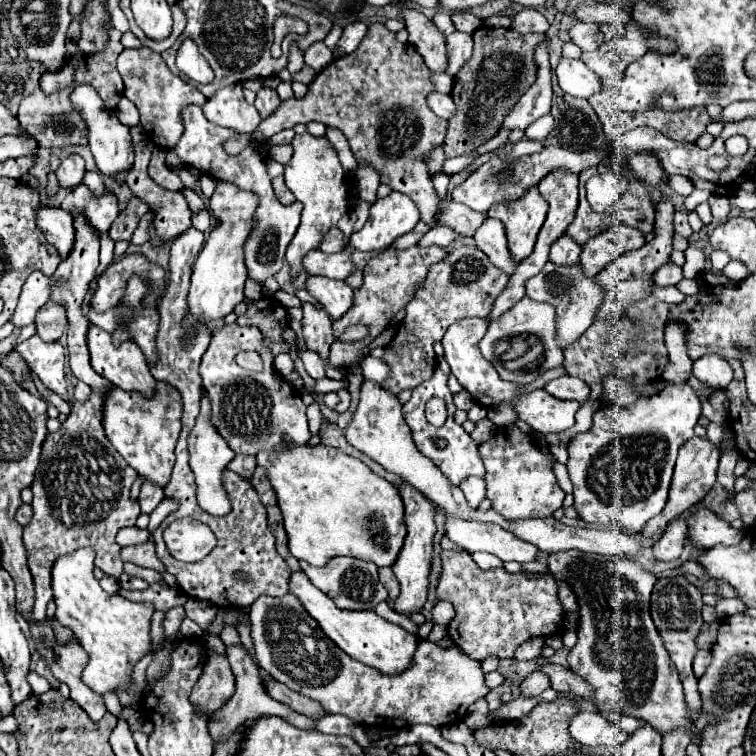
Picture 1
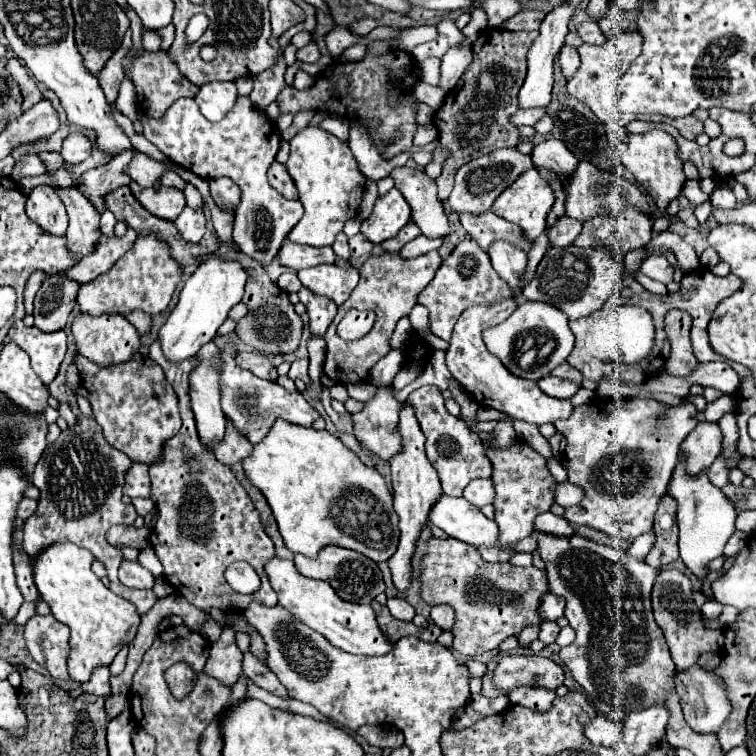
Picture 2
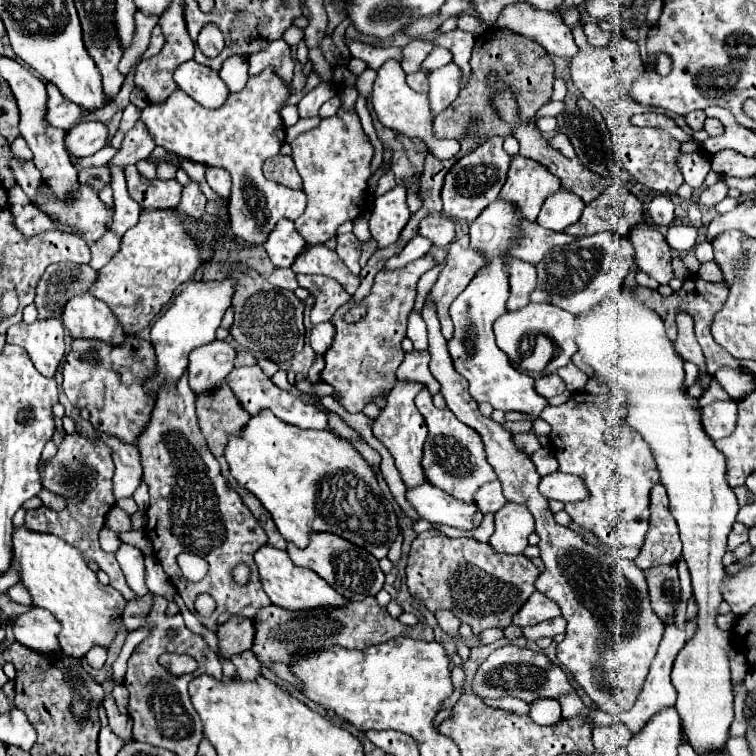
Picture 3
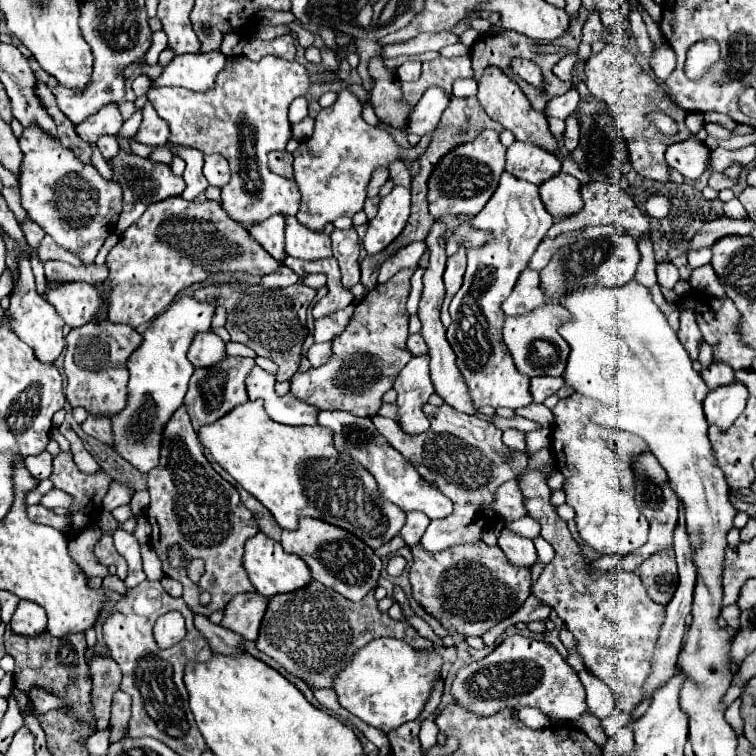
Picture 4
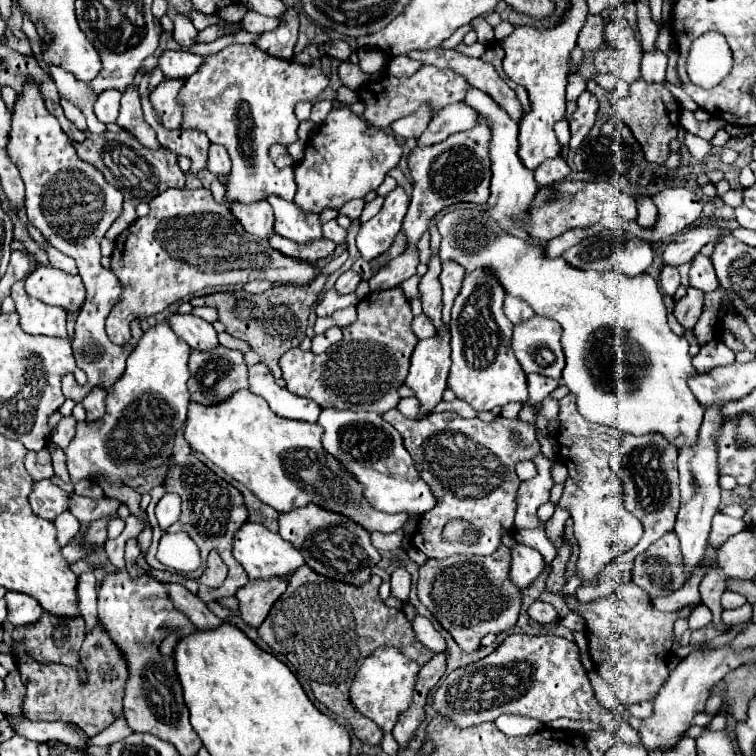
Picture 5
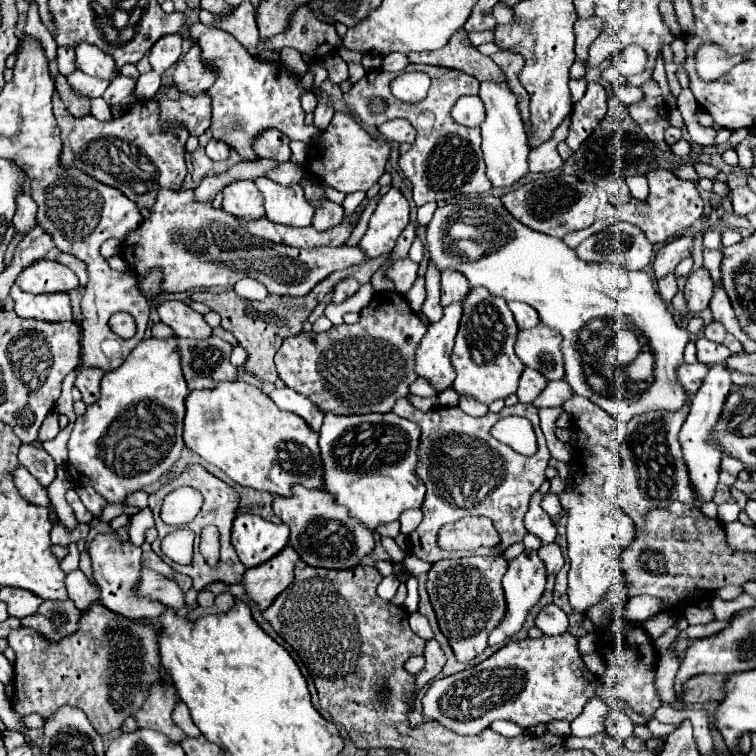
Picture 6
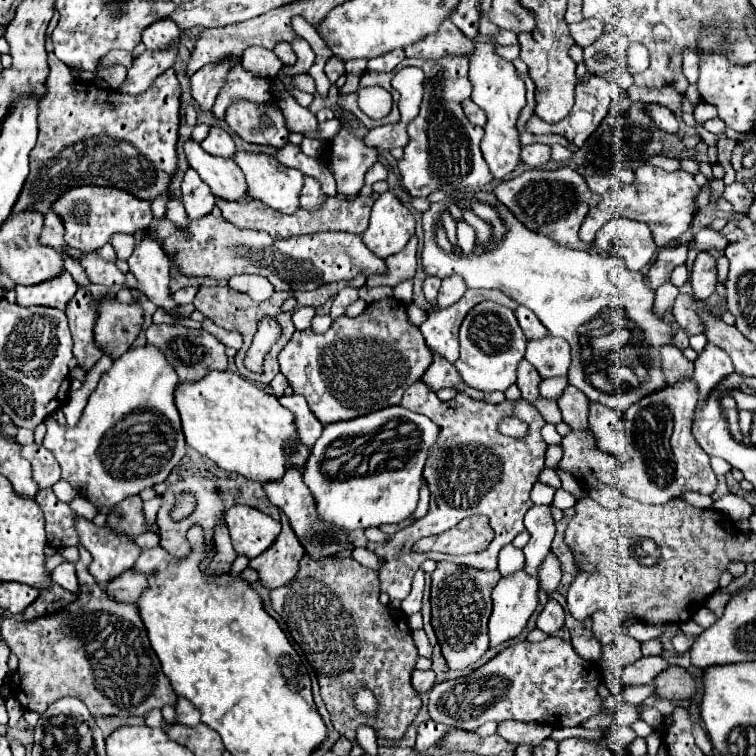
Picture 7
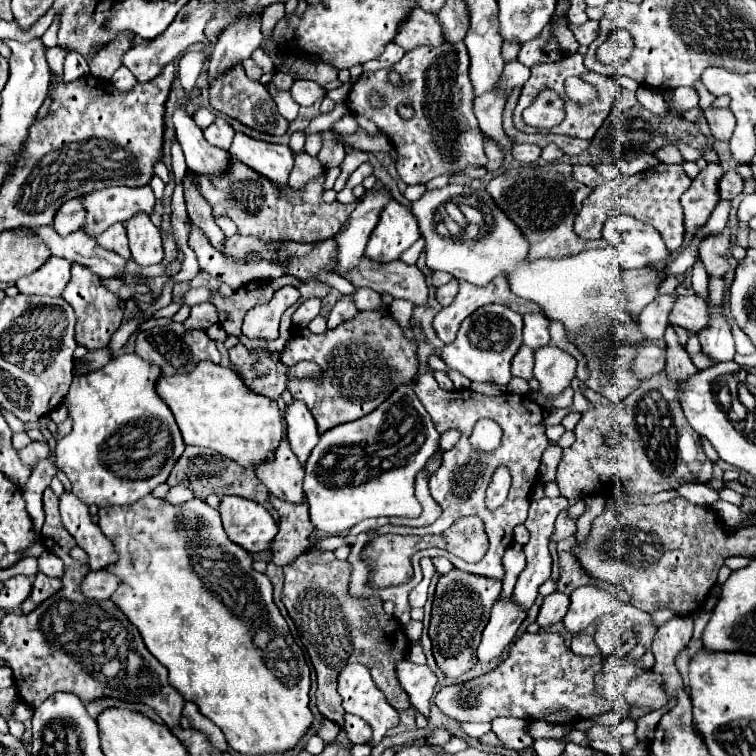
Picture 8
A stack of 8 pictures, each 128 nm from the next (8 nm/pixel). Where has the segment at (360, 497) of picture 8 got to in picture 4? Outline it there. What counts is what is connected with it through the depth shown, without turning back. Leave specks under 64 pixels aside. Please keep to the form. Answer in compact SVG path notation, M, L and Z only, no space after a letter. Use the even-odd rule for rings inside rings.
M322 410L318 416L318 424L326 426L334 432L334 442L336 442L336 448L340 452L348 452L356 462L364 464L364 468L376 478L376 482L380 486L380 494L384 500L394 502L404 512L420 510L430 520L444 518L444 516L450 516L454 512L452 500L448 500L438 488L432 488L432 484L428 484L428 480L424 480L416 472L416 468L412 468L412 464L408 460L404 460L404 456L398 450L388 446L388 442L376 432L370 418L358 418L354 414L338 412L338 410L332 410L332 412Z

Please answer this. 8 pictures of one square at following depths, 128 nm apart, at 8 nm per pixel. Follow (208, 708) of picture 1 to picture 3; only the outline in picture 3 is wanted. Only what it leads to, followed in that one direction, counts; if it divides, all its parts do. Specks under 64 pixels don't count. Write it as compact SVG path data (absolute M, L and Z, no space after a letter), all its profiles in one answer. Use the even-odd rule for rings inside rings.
M232 616L218 628L218 650L224 660L252 648L252 620ZM176 653L163 654L160 658L160 664L164 664L164 668L168 668L168 672L174 676L192 673L198 667L197 662L192 657Z

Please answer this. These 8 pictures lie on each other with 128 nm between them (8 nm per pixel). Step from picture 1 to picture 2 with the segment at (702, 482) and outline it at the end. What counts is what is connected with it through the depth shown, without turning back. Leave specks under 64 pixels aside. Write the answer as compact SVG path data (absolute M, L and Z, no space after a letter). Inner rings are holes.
M702 422L698 424L682 442L682 456L686 472L690 476L700 476L702 470L710 468L712 462L720 456L722 450L722 432L718 424ZM650 530L650 532L646 532L646 534L638 536L638 538L630 544L628 552L630 552L632 556L636 556L636 558L640 558L640 560L644 560L652 546L654 546L654 530Z

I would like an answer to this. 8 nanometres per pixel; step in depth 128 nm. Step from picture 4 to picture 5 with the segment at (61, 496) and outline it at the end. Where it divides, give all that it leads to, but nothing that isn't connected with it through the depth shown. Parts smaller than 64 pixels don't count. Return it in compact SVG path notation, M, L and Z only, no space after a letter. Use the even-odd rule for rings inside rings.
M70 494L70 504L68 510L80 520L80 522L94 522L98 518L104 518L108 514L114 514L118 510L120 502L114 498L102 498L102 500L92 500L84 498L78 494Z

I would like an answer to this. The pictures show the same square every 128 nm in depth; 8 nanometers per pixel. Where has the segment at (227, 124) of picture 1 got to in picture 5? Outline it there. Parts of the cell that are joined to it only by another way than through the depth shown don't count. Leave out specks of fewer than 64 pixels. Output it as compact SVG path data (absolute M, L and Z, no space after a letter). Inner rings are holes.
M166 50L158 58L158 66L164 72L164 78L178 78L178 80L188 80L198 68L204 64L200 56L190 56L180 50Z

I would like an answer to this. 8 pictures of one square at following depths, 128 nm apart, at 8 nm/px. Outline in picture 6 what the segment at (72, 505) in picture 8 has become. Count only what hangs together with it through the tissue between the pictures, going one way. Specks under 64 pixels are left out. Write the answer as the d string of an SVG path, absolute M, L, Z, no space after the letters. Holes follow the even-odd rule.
M112 532L112 534L98 534L96 540L90 544L88 554L92 558L94 580L100 586L100 604L104 604L104 608L128 620L154 620L166 610L160 602L138 598L136 594L140 582L140 556L142 556L140 548L132 546L130 542L120 542Z

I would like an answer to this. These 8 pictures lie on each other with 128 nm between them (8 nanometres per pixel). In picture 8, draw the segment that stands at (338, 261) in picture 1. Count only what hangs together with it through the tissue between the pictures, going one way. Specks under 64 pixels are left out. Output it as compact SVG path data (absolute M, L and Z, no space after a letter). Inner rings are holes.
M186 106L174 112L174 126L190 172L202 176L224 176L228 172L230 154L206 144L202 130L194 124L192 118L188 118Z

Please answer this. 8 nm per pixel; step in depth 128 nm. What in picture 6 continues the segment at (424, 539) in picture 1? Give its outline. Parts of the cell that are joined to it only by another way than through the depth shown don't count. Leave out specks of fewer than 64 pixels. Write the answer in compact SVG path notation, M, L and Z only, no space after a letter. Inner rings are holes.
M462 302L444 308L442 320L428 326L428 332L416 348L416 376L432 384L436 394L452 386L454 368L450 364L450 354L454 346L454 336L462 316Z

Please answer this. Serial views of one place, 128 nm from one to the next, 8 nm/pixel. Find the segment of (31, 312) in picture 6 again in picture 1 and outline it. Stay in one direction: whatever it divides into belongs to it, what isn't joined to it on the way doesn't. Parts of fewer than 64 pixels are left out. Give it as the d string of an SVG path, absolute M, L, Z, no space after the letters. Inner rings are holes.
M32 336L30 340L22 342L16 350L46 388L56 392L62 400L70 402L64 378L64 348L60 342L46 344L40 340L40 336Z

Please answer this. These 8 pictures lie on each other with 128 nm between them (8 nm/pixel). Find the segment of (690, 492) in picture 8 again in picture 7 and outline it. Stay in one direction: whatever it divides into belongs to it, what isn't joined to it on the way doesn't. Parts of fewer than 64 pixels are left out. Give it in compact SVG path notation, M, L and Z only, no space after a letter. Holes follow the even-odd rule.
M728 494L720 500L714 502L714 508L728 514L732 520L738 520L738 518L750 518L754 514L754 506L748 504L744 498L740 496L734 496L734 494Z

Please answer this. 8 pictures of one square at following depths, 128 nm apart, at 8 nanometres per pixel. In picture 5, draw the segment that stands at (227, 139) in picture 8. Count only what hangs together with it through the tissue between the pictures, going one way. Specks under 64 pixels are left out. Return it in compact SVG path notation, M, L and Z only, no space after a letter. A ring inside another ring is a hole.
M218 144L210 146L210 152L208 152L208 170L212 174L216 174L218 178L230 174L230 156L228 156L226 148L222 148Z

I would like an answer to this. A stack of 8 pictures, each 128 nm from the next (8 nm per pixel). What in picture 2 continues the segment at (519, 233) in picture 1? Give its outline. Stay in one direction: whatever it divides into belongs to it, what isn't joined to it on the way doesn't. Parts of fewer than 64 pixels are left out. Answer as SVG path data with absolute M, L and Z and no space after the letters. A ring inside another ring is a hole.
M536 170L524 172L512 188L506 188L496 202L492 212L500 218L524 228L528 240L538 238L546 228L546 216L554 204L554 194L544 178Z

